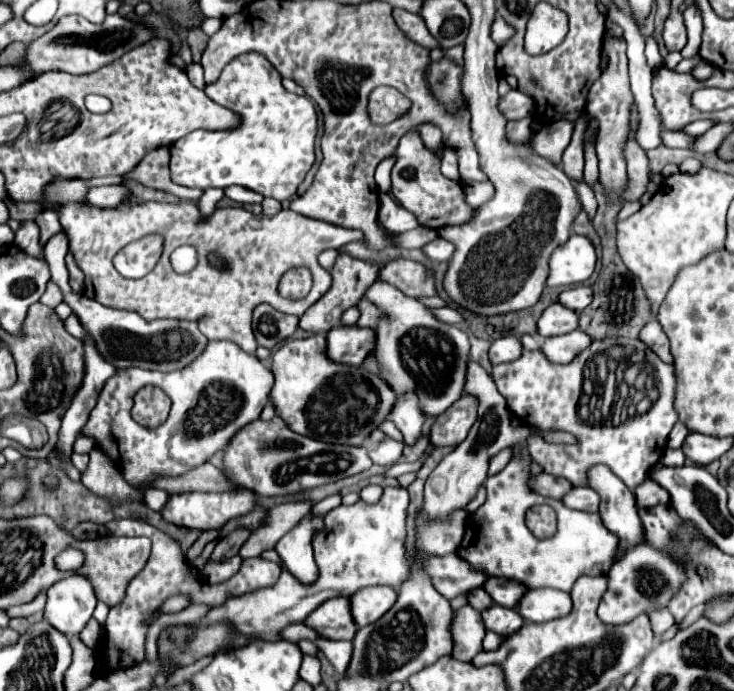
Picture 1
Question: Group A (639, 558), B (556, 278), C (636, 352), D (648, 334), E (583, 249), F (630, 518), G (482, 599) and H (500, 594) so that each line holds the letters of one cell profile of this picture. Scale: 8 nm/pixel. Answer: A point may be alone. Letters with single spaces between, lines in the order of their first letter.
A
B E
C
D
F
G
H

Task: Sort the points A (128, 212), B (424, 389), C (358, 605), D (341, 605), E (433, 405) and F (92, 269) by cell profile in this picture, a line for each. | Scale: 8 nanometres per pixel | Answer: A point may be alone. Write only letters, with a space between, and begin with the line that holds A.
A F
B E
C
D

